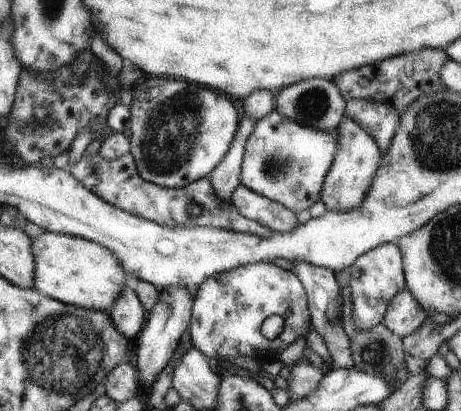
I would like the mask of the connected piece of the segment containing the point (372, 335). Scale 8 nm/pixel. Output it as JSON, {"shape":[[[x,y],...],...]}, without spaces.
{"shape":[[[349,270],[334,271],[333,275],[340,287],[341,327],[344,329],[350,343],[353,367],[358,368],[360,372],[372,374],[372,376],[376,374],[376,376],[394,380],[394,390],[396,390],[409,375],[405,368],[401,338],[398,338],[396,334],[392,334],[390,330],[384,328],[382,323],[373,326],[370,330],[358,330],[356,332],[354,326],[352,326],[352,300],[350,300],[350,286],[348,286],[348,282],[350,282]]]}

